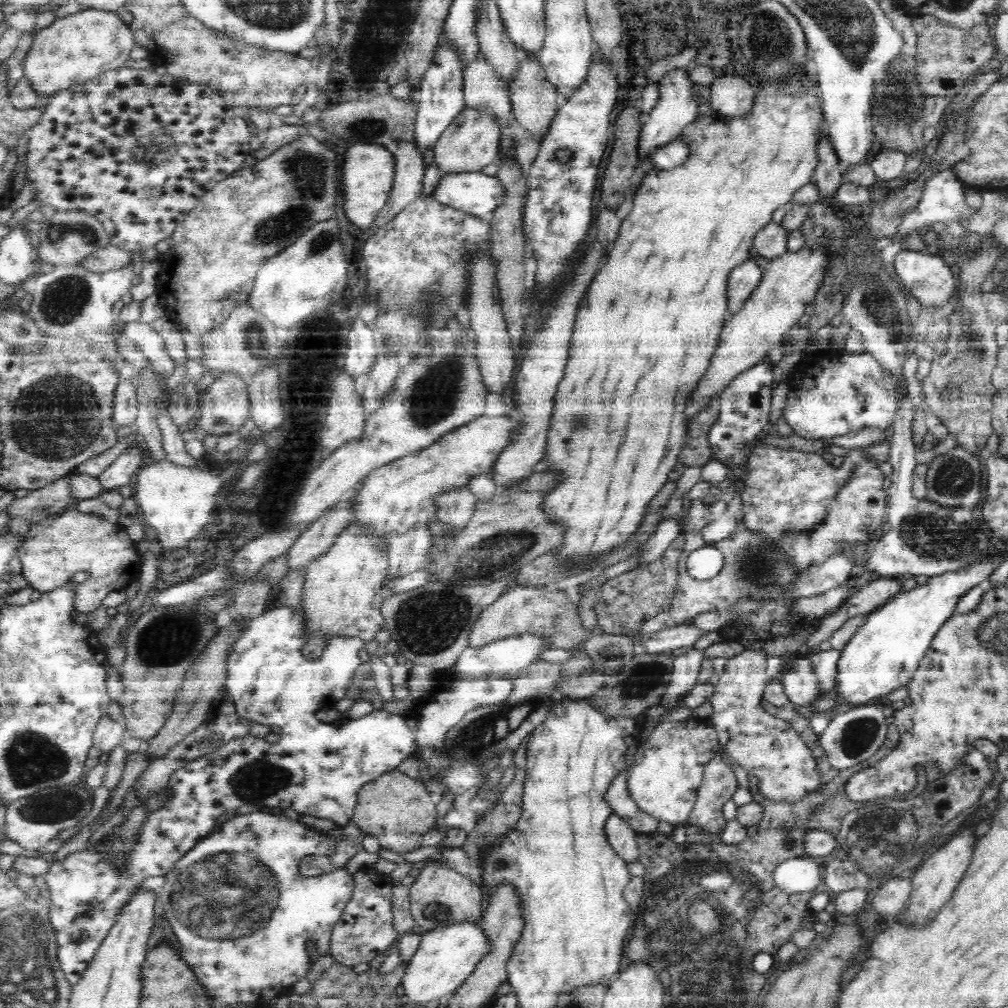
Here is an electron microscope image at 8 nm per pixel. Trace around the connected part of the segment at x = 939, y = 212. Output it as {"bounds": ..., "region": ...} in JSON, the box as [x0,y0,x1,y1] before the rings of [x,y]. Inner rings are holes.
{"bounds":[892,167,978,247],"region":[[[954,167],[946,168],[942,172],[938,172],[935,176],[930,178],[924,186],[921,200],[916,208],[910,210],[904,220],[899,224],[899,227],[894,231],[892,239],[894,244],[899,247],[900,242],[904,240],[904,236],[912,234],[918,228],[922,226],[930,227],[936,222],[942,222],[948,224],[951,222],[964,222],[964,220],[970,220],[974,214],[978,211],[972,211],[965,202],[964,185],[957,178],[957,174],[954,172]]]}

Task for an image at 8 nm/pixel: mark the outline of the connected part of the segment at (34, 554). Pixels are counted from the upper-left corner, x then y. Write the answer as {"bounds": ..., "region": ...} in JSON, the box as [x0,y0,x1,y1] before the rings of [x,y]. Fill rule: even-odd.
{"bounds":[16,508,143,614],"region":[[[70,508],[52,519],[44,519],[43,521],[32,523],[16,555],[22,563],[21,574],[28,579],[29,586],[40,593],[50,592],[65,585],[76,572],[87,572],[90,578],[74,588],[74,591],[76,591],[74,606],[76,611],[89,614],[102,606],[102,600],[110,592],[125,590],[129,584],[138,578],[139,568],[143,564],[143,559],[136,546],[137,543],[130,539],[126,528],[120,527],[119,524],[111,524],[98,515]]]}

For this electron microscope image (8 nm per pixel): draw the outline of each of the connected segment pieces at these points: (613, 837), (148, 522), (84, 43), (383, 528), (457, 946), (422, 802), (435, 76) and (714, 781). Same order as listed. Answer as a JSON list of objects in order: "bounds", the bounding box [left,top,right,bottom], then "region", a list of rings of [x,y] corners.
[{"bounds":[605,814,639,864],"region":[[[612,814],[608,817],[605,831],[610,846],[626,864],[639,860],[637,833],[620,815]]]},{"bounds":[136,460,238,551],"region":[[[168,460],[146,464],[140,467],[136,478],[136,494],[140,498],[139,509],[141,520],[145,527],[156,530],[157,540],[163,550],[173,551],[186,547],[200,531],[209,523],[212,511],[215,509],[215,500],[220,492],[234,481],[238,464],[219,475],[208,472],[204,468],[188,468],[188,465],[176,465]]]},{"bounds":[23,9,135,97],"region":[[[86,9],[56,19],[35,34],[31,47],[23,60],[23,76],[29,81],[37,96],[54,97],[54,94],[71,86],[92,80],[110,69],[124,67],[135,40],[132,29],[118,17],[115,11]]]},{"bounds":[351,415,517,586],"region":[[[513,415],[480,416],[448,431],[430,446],[373,470],[361,482],[353,496],[354,518],[351,522],[361,522],[366,533],[388,543],[389,570],[383,586],[390,577],[403,577],[426,566],[425,554],[431,546],[427,524],[430,518],[436,518],[434,499],[440,493],[468,487],[470,479],[476,475],[488,475],[498,455],[511,443],[517,426]]]},{"bounds":[401,922,489,1002],"region":[[[471,922],[442,927],[423,933],[414,956],[406,962],[401,987],[407,1000],[430,1002],[455,993],[475,971],[480,959],[489,951],[489,938],[483,928]]]},{"bounds":[351,770,442,853],"region":[[[394,770],[367,782],[357,794],[351,820],[365,834],[378,838],[381,848],[406,853],[420,847],[420,837],[427,830],[442,829],[430,792],[422,781]]]},{"bounds":[414,36,464,154],"region":[[[440,36],[439,44],[435,48],[434,58],[429,69],[424,73],[419,84],[419,106],[414,122],[415,140],[414,144],[424,154],[425,149],[435,147],[446,127],[460,114],[464,106],[464,70],[462,63],[454,51],[454,45],[448,43]]]},{"bounds":[688,756,738,836],"region":[[[715,756],[704,766],[702,784],[698,787],[695,805],[688,817],[688,826],[698,826],[710,832],[710,836],[720,834],[727,822],[722,808],[732,799],[738,787],[732,766],[726,766],[722,758]]]}]

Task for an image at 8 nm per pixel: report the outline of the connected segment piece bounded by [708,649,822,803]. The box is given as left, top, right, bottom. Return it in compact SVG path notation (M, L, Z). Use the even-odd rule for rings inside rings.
M745 649L728 660L728 666L719 677L714 694L708 700L713 706L711 724L716 728L726 756L758 778L760 793L770 801L795 803L809 792L818 790L822 773L804 739L790 723L762 708L763 693L770 682L766 654Z

